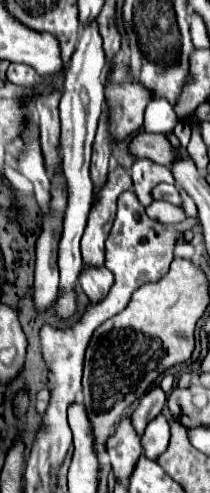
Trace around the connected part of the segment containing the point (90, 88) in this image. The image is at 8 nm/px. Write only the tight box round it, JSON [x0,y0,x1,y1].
[56,23,104,317]

